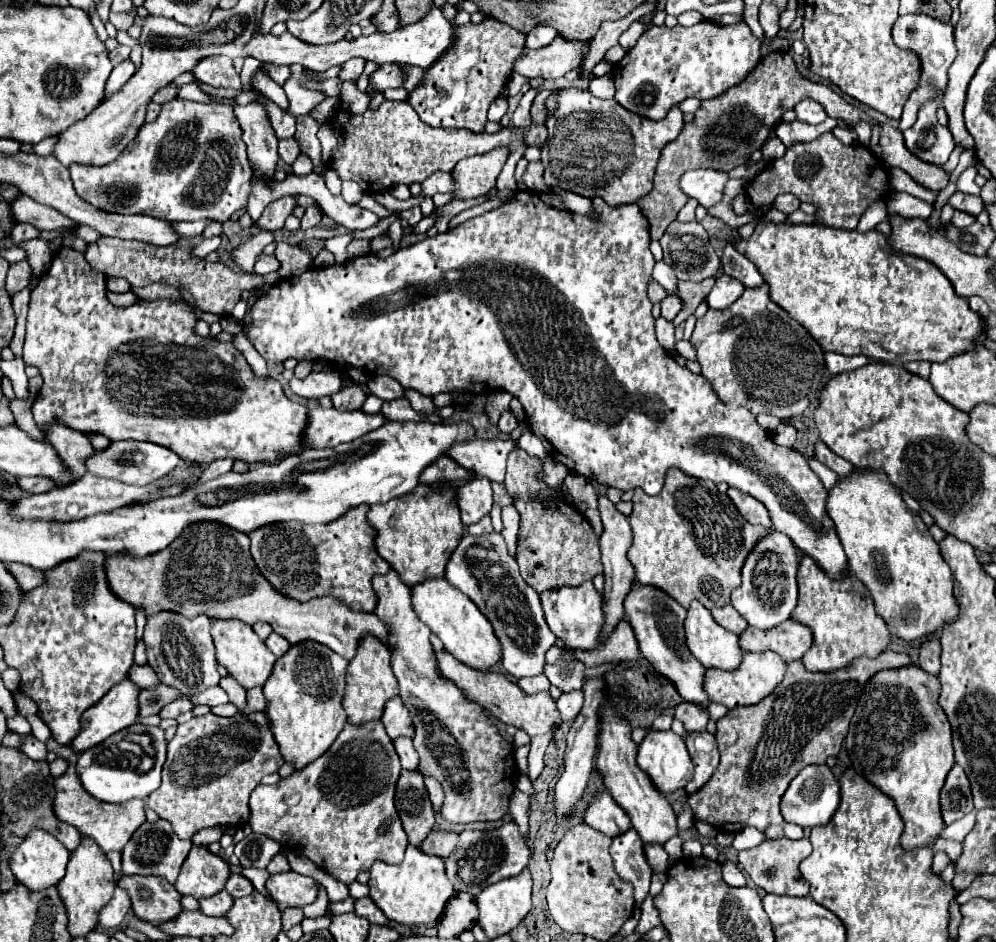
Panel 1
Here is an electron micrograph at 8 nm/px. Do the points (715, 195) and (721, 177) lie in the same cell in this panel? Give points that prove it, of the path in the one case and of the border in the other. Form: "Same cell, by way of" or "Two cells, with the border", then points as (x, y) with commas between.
Same cell, by way of (711, 192)

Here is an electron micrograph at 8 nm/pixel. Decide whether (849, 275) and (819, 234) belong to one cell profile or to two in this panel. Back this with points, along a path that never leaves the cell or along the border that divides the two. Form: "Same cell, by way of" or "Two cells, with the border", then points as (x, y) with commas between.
Same cell, by way of (846, 276), (832, 259)

